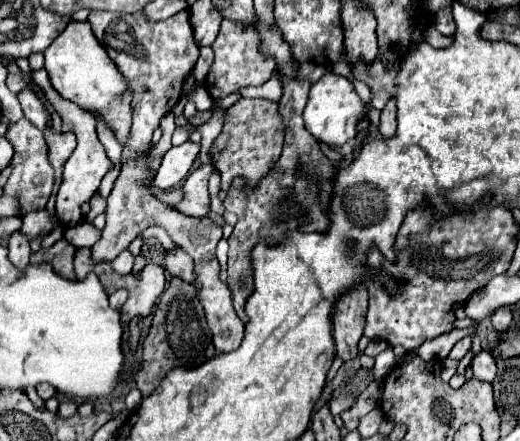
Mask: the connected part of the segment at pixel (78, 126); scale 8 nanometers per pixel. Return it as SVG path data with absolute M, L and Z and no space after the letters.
M16 58L16 64L18 64L20 70L32 72L34 82L44 88L46 100L48 100L48 102L54 106L54 110L62 116L62 122L66 122L66 124L70 124L70 126L74 128L74 134L76 134L76 138L78 138L78 146L76 146L74 154L70 156L70 160L68 160L66 166L64 166L64 178L62 178L62 184L60 184L58 196L56 196L56 198L58 198L58 200L56 200L56 216L58 216L60 224L62 224L62 226L76 226L76 224L82 220L80 206L82 206L84 202L88 202L98 190L100 182L102 178L104 178L104 174L112 168L112 162L108 160L106 150L104 150L104 146L100 144L100 140L98 140L98 136L96 136L96 120L94 120L94 116L86 114L84 110L78 110L78 106L74 106L72 102L66 102L66 100L58 98L58 94L54 94L54 88L52 88L50 82L48 82L46 68L34 72L34 70L30 70L26 58Z

